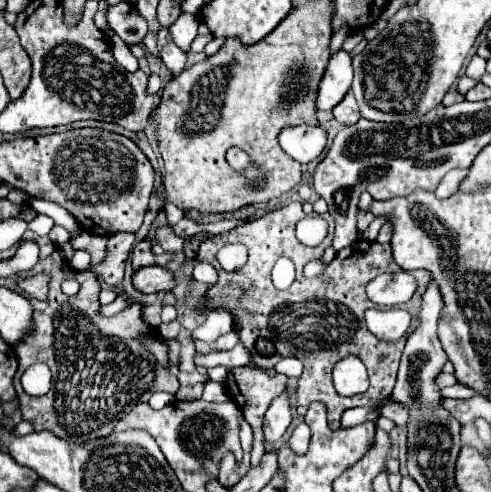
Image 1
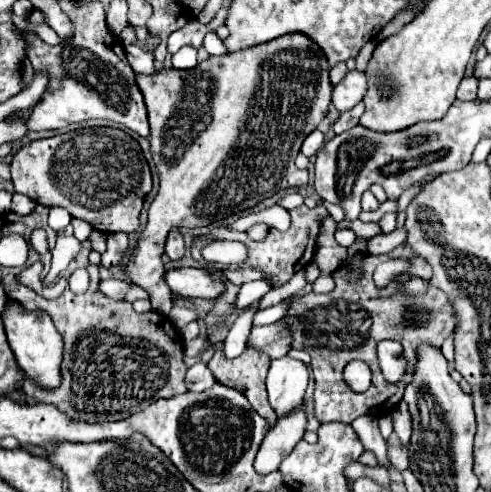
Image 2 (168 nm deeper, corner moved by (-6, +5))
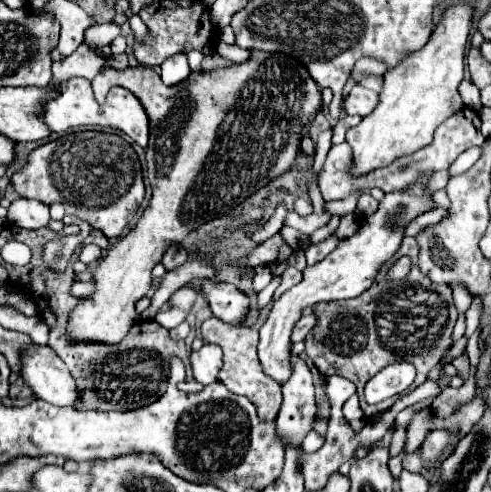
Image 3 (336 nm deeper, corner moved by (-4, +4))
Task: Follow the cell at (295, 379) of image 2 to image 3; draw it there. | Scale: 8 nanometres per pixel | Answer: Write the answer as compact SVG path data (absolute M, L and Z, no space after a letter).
M431 173L421 183L413 185L411 189L385 195L385 199L379 203L379 209L375 211L375 215L365 217L365 219L359 221L357 233L343 239L339 243L339 247L333 253L329 253L321 263L307 265L303 269L303 281L299 285L291 287L289 291L285 291L273 303L269 319L259 329L259 333L261 333L259 361L263 365L265 375L275 379L279 385L283 385L283 383L287 383L289 375L293 373L291 353L289 353L289 345L291 345L289 337L291 337L291 329L293 329L295 321L301 317L303 307L315 305L315 303L321 303L321 301L357 297L365 289L371 287L371 283L375 279L375 271L399 249L401 239L403 239L403 227L411 219L415 219L417 215L421 215L421 213L425 213L433 207L431 197L423 195L423 187L427 185L429 177L431 177Z

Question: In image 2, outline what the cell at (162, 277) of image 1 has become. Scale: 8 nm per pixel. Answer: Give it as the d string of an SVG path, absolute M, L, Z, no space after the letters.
M179 268L165 272L165 280L175 294L187 298L215 300L225 292L225 284L207 268Z

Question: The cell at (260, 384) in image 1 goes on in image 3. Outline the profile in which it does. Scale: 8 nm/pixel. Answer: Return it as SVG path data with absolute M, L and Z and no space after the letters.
M211 317L203 321L201 335L205 343L217 343L223 349L223 367L219 371L219 381L229 391L237 395L245 395L257 407L261 421L273 421L281 405L281 387L273 379L269 379L261 369L261 363L257 357L259 333L245 325L229 325L229 323L221 323L217 317Z

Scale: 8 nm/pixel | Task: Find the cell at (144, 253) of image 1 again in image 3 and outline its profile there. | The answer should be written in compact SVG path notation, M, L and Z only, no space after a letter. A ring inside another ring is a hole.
M251 51L251 57L241 63L241 65L231 65L231 67L225 67L225 69L215 69L215 71L207 71L207 73L201 73L201 71L195 71L191 73L185 81L177 83L177 85L165 85L161 81L161 75L153 69L153 67L127 67L123 71L117 71L117 69L105 69L101 71L95 79L93 79L93 91L95 91L95 97L99 101L103 101L105 93L111 89L111 85L119 85L119 87L125 87L129 89L139 101L141 105L145 107L147 115L149 115L149 145L147 145L147 167L149 167L149 181L151 181L151 189L153 189L153 197L147 205L147 209L143 211L141 219L137 221L137 225L129 231L129 235L125 235L123 239L119 239L105 255L105 259L95 267L93 271L93 281L97 285L95 293L91 297L85 297L83 303L79 303L71 317L69 317L69 325L67 325L67 335L69 339L75 339L75 341L99 341L99 343L119 343L129 327L133 323L137 323L137 313L135 313L135 301L145 297L149 291L151 291L151 285L153 285L153 267L161 261L163 253L167 251L167 247L171 243L177 243L177 241L183 241L191 231L195 231L199 225L215 219L215 217L223 217L223 215L229 215L231 211L235 211L235 207L239 207L247 197L251 197L253 193L257 193L259 189L267 187L273 179L277 179L279 175L287 173L293 165L295 165L295 159L299 155L299 145L301 145L301 137L303 137L303 129L307 127L307 123L311 121L313 115L317 115L321 111L321 91L317 89L317 83L313 81L313 77L309 75L309 71L305 69L303 63L297 63L297 59L289 57L289 55L281 55L281 53L269 53L269 51ZM181 193L191 193L191 229L185 229L183 221L179 219L181 217L181 205L179 205L179 199L181 199Z

